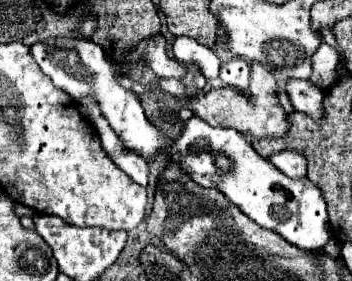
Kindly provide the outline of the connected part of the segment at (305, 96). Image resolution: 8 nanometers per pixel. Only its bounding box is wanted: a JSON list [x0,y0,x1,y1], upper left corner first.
[286,78,324,120]

